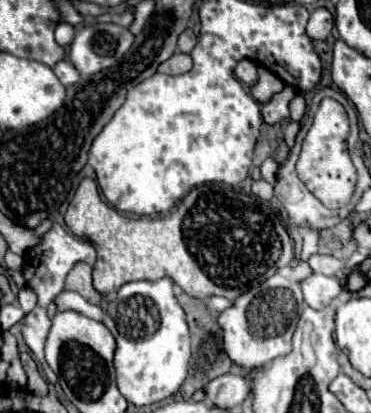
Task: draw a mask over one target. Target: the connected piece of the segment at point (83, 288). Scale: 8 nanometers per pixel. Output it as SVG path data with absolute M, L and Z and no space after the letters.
M76 263L68 273L66 289L80 293L90 303L100 303L100 293L92 287L92 267L88 263Z

